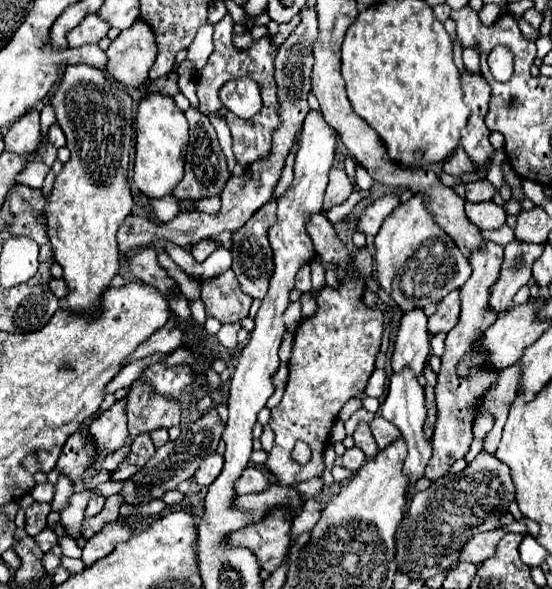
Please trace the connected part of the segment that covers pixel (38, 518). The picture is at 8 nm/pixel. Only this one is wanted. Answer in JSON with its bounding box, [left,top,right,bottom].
[25,501,52,537]

